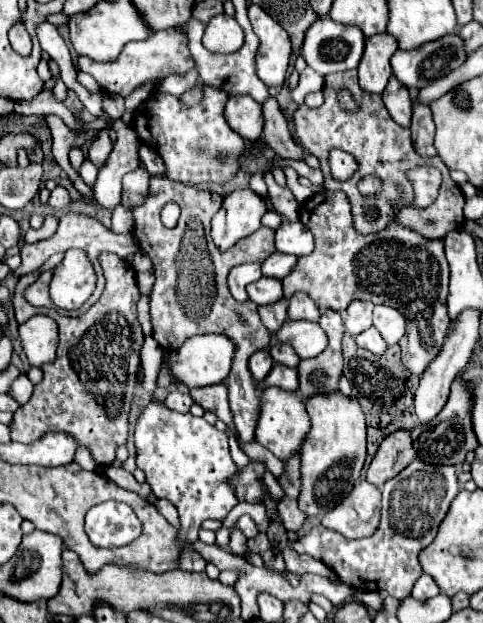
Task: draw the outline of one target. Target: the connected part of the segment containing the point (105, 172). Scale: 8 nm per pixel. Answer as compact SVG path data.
M115 120L113 130L117 132L115 150L99 168L97 180L91 184L95 202L107 202L107 208L115 208L121 202L121 178L137 168L137 150L141 146L137 136L133 136L133 128L123 120Z

